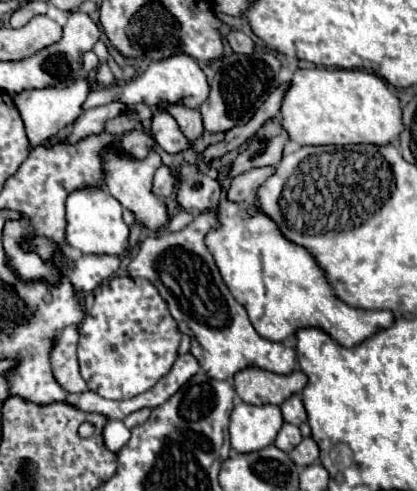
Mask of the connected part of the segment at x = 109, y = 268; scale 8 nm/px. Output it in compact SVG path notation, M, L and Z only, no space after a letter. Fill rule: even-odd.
M81 255L69 269L69 281L75 287L75 295L85 299L101 281L109 279L119 269L119 263L121 257L113 255Z

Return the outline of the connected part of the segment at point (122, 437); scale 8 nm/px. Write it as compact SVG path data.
M109 419L105 423L105 429L103 429L103 441L107 445L109 451L117 453L127 441L129 441L129 429L121 423L121 421L115 421L115 419Z

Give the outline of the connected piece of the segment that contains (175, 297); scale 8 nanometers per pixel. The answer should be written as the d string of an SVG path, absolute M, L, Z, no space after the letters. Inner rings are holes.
M185 165L181 167L181 171L177 173L179 183L177 183L177 201L193 211L195 219L191 225L187 225L185 229L177 231L177 233L159 233L153 237L147 237L141 243L139 253L133 257L133 261L129 263L129 275L131 277L143 277L147 281L151 281L157 291L161 293L161 297L167 301L169 311L173 315L173 319L179 323L181 333L189 333L191 335L191 353L197 357L199 365L203 367L203 371L213 377L213 379L233 379L235 373L247 369L247 367L259 367L277 375L289 375L295 371L297 367L297 359L295 359L295 349L283 345L283 343L273 343L269 339L263 339L255 327L251 325L247 311L241 303L237 303L237 299L231 295L231 291L227 289L227 285L221 279L221 273L215 265L213 255L209 253L207 245L205 245L205 235L209 231L213 231L215 227L219 227L219 219L217 219L217 205L219 205L219 197L223 191L221 179L213 179L207 173L203 173L199 167L195 165Z

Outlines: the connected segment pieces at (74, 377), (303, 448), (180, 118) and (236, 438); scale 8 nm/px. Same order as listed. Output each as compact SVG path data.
M65 327L59 333L59 339L51 351L51 367L55 379L69 391L69 393L83 393L89 391L85 385L79 365L77 365L77 329Z
M309 437L309 439L303 439L303 441L289 453L289 457L291 457L297 465L307 467L307 465L313 465L313 463L319 461L319 447L317 447L315 439Z
M171 105L169 113L175 117L183 135L187 135L187 139L191 139L191 143L201 137L203 123L201 123L199 109L187 109L185 105Z
M237 403L229 423L231 447L237 453L261 451L263 447L275 443L281 425L283 417L277 405L255 407L247 403Z

